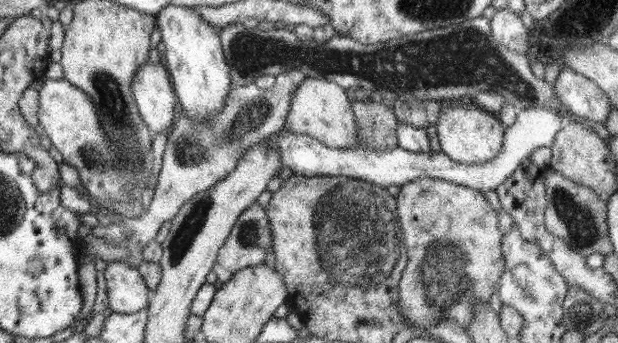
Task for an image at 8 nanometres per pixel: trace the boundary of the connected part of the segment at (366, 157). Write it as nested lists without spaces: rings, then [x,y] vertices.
[[[528,108],[517,110],[516,122],[505,130],[504,146],[500,154],[486,164],[460,164],[450,160],[444,152],[424,152],[416,154],[400,147],[374,151],[374,149],[356,146],[354,148],[330,148],[318,139],[306,134],[284,132],[280,130],[272,134],[264,142],[268,148],[274,148],[280,156],[282,166],[290,168],[297,175],[311,176],[347,176],[367,181],[380,187],[402,187],[417,178],[436,178],[462,187],[472,188],[482,194],[496,191],[500,184],[520,166],[524,159],[541,146],[551,147],[556,134],[563,128],[564,122],[553,111],[544,108]]]

